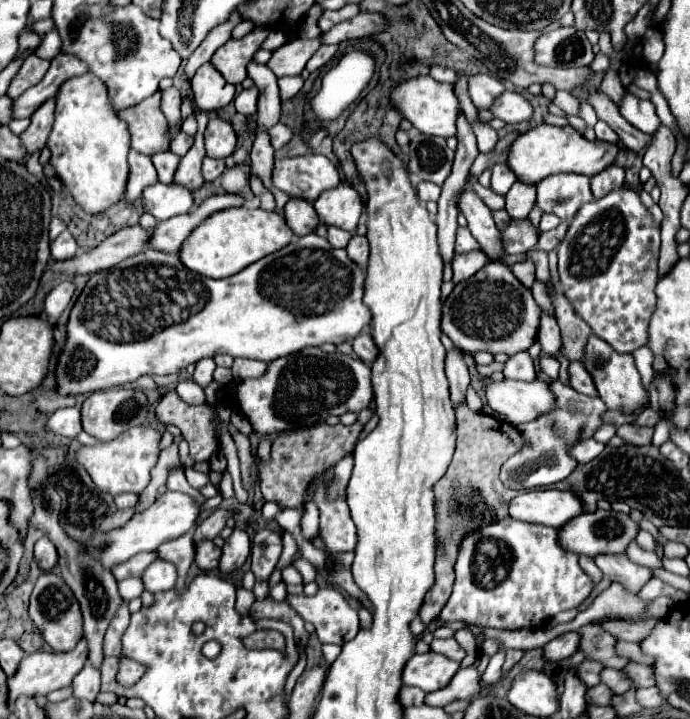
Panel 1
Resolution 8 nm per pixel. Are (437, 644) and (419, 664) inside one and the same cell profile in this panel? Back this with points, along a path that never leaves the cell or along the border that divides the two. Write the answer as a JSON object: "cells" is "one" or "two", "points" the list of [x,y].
{"cells":"two","points":[[430,650],[442,654],[443,656],[448,657],[448,659],[452,659],[452,661],[457,661],[460,664]]}

